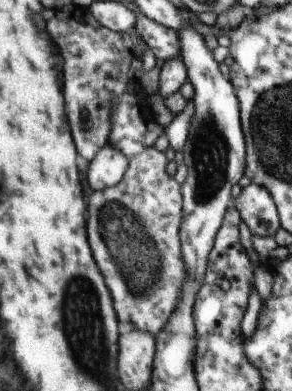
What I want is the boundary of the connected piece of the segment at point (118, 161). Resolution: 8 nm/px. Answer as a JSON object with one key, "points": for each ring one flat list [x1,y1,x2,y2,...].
{"points":[[106,142,98,154,92,158,94,162,88,162,88,170,86,170,86,182,92,190,102,190,102,188,112,188,118,186,124,180,126,174,126,164,128,160,124,158,126,154,122,154,120,150,116,150,114,146,110,146,110,142]]}

